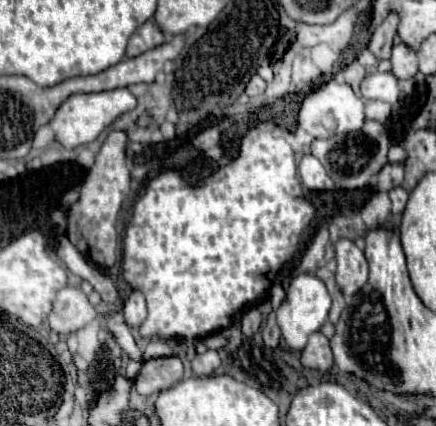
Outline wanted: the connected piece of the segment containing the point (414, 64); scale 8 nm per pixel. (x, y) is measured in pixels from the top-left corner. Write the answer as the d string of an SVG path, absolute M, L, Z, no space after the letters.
M396 44L392 48L392 74L398 80L408 80L418 72L418 58L416 52L412 48L408 48L406 44Z

